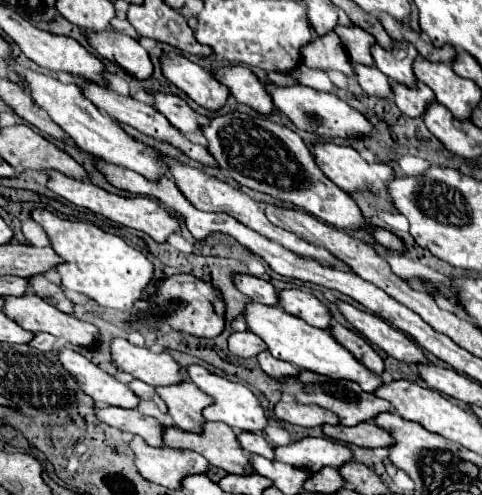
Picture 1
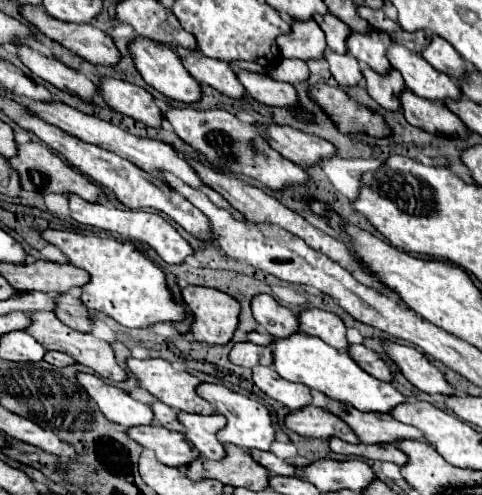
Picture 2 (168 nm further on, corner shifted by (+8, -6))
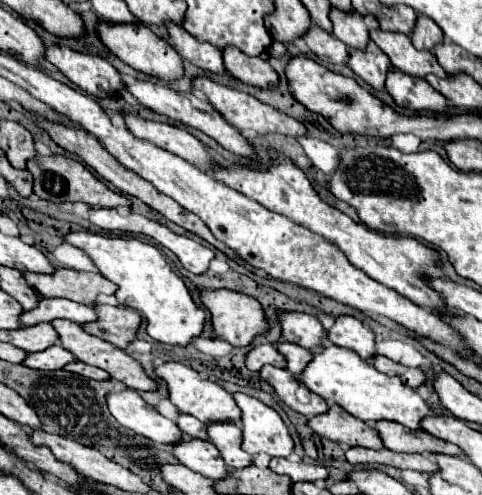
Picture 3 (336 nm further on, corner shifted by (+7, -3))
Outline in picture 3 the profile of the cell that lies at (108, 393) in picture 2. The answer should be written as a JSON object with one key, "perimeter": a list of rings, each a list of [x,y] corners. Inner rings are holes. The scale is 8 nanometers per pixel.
{"perimeter":[[[133,390],[111,392],[107,396],[107,404],[113,418],[121,426],[133,430],[135,434],[141,434],[159,444],[171,444],[171,446],[183,440],[183,432],[179,430],[179,426],[173,420],[167,420],[165,416],[161,416]]]}

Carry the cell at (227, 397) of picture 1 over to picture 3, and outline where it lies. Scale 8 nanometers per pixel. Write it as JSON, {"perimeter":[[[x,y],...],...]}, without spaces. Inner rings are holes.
{"perimeter":[[[235,394],[237,406],[243,412],[243,446],[249,454],[269,454],[289,458],[293,452],[293,438],[281,416],[257,398]]]}

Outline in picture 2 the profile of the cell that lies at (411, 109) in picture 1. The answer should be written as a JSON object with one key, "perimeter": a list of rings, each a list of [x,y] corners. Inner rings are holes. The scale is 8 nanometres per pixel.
{"perimeter":[[[366,69],[366,91],[370,97],[388,111],[400,111],[400,93],[406,89],[402,75],[392,69],[388,75],[376,75],[376,71]]]}

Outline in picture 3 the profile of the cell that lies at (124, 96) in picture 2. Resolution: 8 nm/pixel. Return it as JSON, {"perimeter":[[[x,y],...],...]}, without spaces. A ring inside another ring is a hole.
{"perimeter":[[[45,44],[45,58],[81,90],[93,96],[123,92],[119,72],[101,56],[81,54],[63,44]]]}

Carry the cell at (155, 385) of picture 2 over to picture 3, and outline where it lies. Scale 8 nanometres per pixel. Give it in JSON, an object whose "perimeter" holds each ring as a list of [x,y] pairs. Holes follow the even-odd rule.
{"perimeter":[[[165,362],[165,364],[155,368],[155,374],[167,382],[169,400],[183,414],[191,414],[197,420],[201,420],[203,424],[211,424],[211,422],[235,422],[235,424],[241,424],[241,410],[235,404],[233,394],[223,390],[219,384],[215,384],[215,382],[211,382],[207,378],[201,378],[193,368],[181,364],[181,362]]]}

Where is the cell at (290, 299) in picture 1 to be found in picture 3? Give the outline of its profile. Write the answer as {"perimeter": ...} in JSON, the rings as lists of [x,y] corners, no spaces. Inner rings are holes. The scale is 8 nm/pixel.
{"perimeter":[[[353,316],[335,318],[335,324],[333,324],[333,328],[327,334],[329,334],[329,340],[335,346],[353,350],[363,360],[371,360],[371,356],[377,356],[373,330],[363,326],[363,322],[353,318]]]}

